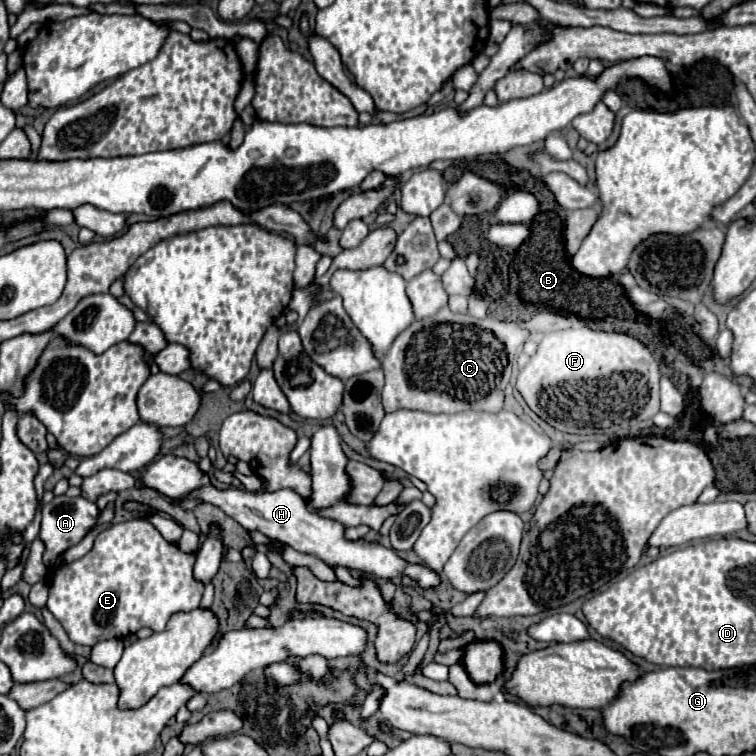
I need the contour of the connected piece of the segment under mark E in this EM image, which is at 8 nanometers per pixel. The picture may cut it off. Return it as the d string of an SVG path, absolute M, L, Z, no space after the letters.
M148 520L120 522L102 530L86 556L52 570L48 578L46 608L76 644L94 646L104 638L126 638L144 626L160 632L166 628L166 622L172 614L196 610L200 604L204 586L194 580L192 566L194 554L184 554L176 544L166 542Z

